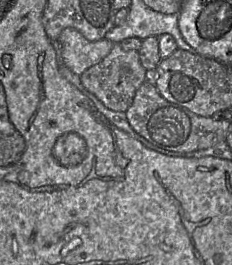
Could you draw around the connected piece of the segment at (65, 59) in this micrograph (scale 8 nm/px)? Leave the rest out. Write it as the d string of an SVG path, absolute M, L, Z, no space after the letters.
M71 27L64 29L55 43L59 48L61 63L77 75L100 62L114 46L106 38L89 41Z

